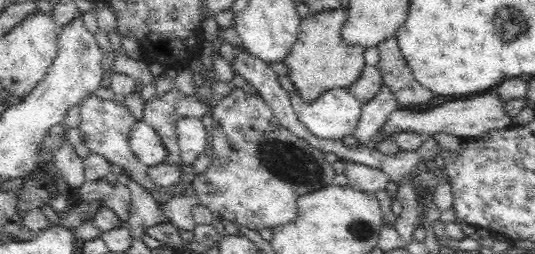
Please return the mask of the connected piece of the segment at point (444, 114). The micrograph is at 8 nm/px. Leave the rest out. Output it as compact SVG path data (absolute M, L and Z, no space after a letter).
M492 91L469 96L466 100L451 101L430 111L406 111L397 109L382 128L381 137L396 133L412 133L422 136L449 134L459 138L476 137L492 130L504 130L511 127L510 117L503 110L504 102Z

